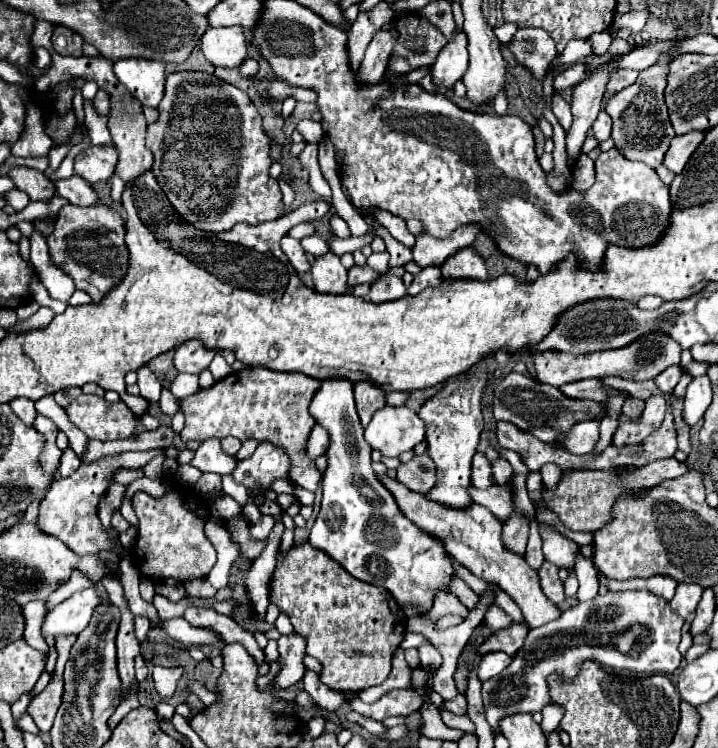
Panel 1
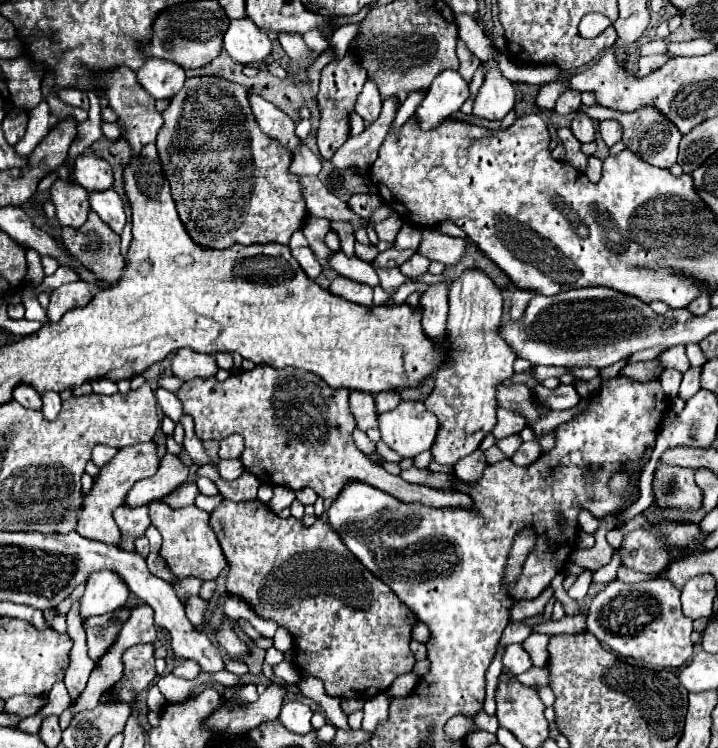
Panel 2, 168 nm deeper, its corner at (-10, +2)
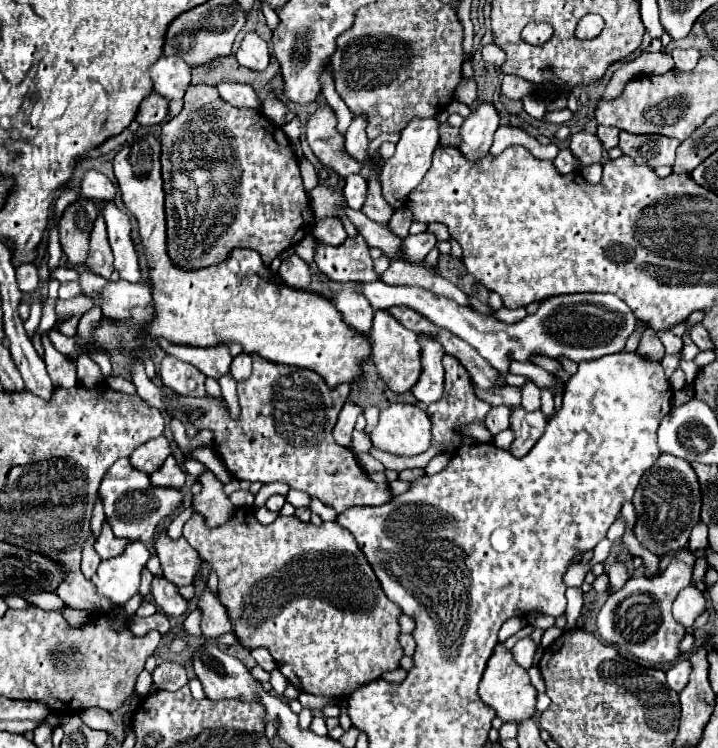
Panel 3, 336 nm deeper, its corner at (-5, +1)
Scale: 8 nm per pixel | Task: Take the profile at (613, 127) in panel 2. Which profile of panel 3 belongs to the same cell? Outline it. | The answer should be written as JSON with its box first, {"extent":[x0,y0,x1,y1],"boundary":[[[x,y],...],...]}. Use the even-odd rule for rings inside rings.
{"extent":[597,125,619,149],"boundary":[[[599,125],[597,127],[597,137],[599,137],[599,141],[603,143],[605,149],[617,147],[617,143],[619,143],[619,129],[617,127],[603,127],[603,125]]]}

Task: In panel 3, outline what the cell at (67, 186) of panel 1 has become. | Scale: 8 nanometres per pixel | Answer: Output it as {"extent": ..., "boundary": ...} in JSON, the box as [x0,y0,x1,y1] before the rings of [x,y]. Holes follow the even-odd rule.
{"extent":[101,201,139,281],"boundary":[[[105,201],[101,215],[107,223],[109,243],[115,255],[115,269],[121,273],[125,281],[139,281],[139,261],[131,241],[131,221],[127,213],[115,207],[113,201]]]}

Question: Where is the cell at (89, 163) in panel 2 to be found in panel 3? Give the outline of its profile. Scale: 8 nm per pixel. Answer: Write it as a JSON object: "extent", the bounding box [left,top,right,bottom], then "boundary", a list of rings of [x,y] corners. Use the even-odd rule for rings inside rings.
{"extent":[81,171,115,201],"boundary":[[[87,171],[81,179],[81,193],[87,199],[97,199],[97,201],[111,201],[115,197],[115,187],[113,183],[99,171]]]}

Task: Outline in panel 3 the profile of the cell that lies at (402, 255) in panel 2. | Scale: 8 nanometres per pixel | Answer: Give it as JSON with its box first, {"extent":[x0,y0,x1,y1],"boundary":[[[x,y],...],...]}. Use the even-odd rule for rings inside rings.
{"extent":[401,233,437,261],"boundary":[[[419,233],[419,235],[409,235],[401,243],[401,255],[405,261],[423,261],[427,253],[435,247],[437,239],[433,233]]]}

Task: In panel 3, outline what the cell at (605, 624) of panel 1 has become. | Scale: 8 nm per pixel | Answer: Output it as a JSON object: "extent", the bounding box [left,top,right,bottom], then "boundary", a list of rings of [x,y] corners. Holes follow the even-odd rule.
{"extent":[597,561,693,665],"boundary":[[[671,561],[669,567],[657,577],[631,577],[619,591],[611,593],[599,609],[597,631],[603,641],[653,665],[675,661],[681,655],[679,643],[683,641],[687,629],[673,619],[671,603],[677,593],[691,583],[691,575],[693,565]]]}

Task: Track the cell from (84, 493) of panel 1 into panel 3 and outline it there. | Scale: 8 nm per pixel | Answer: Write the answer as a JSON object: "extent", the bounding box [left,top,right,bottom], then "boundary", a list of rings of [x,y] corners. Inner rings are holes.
{"extent":[129,435,171,475],"boundary":[[[161,435],[161,437],[155,437],[155,439],[151,439],[151,441],[139,445],[139,447],[131,453],[129,461],[131,461],[131,465],[133,465],[137,471],[149,475],[149,473],[153,473],[155,469],[159,469],[169,455],[171,455],[169,439]]]}

